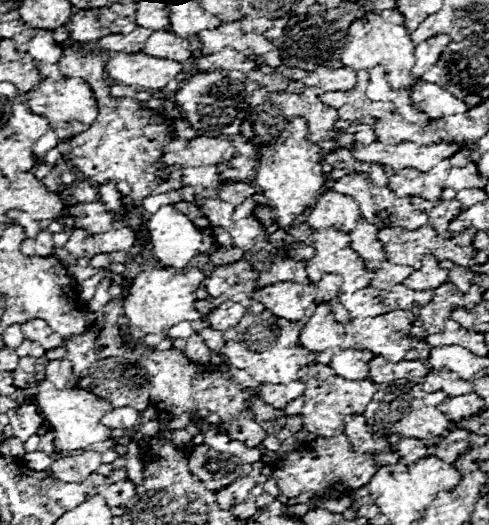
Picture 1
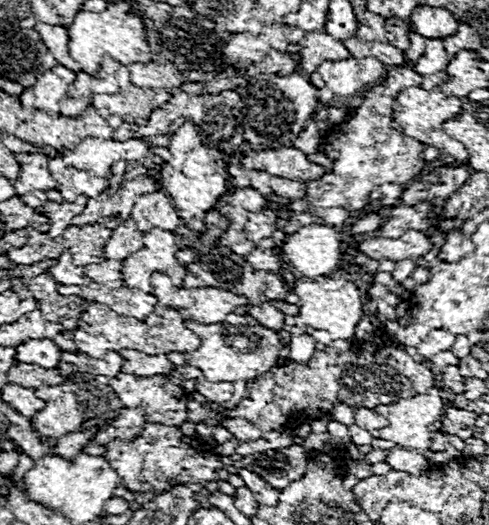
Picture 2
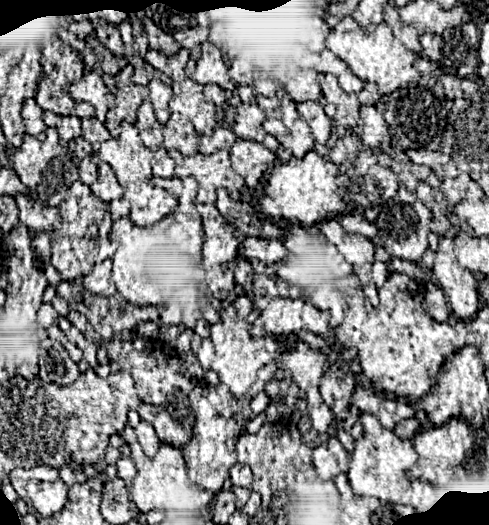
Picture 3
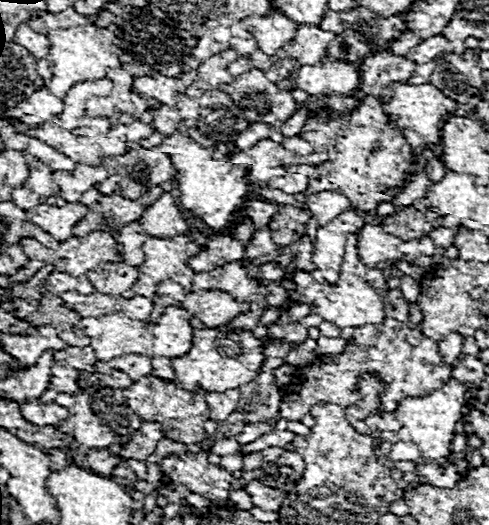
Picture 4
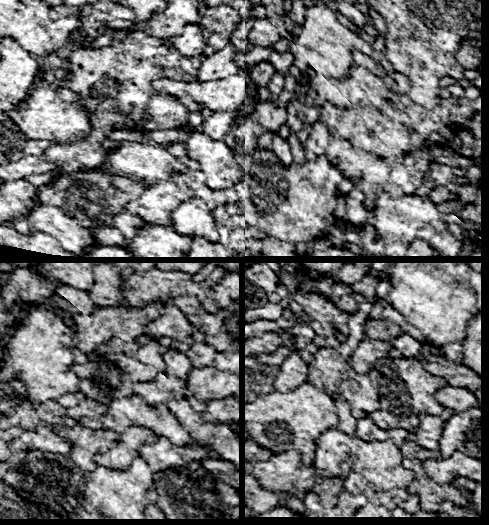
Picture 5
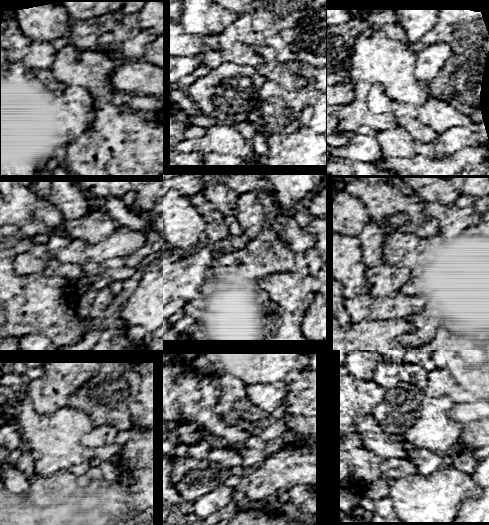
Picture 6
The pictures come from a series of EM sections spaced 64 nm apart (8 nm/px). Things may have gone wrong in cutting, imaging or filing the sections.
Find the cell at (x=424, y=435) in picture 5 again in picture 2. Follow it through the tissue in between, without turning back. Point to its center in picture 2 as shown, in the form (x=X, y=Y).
(x=28, y=377)

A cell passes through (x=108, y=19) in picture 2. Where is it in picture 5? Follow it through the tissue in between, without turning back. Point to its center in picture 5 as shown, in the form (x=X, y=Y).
(x=118, y=496)

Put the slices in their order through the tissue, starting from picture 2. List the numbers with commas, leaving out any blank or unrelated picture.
2, 1, 6, 3, 4, 5

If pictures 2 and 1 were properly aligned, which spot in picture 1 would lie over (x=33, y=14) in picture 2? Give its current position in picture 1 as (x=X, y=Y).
(x=446, y=29)

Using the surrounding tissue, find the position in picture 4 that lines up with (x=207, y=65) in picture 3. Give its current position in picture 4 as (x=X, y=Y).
(x=52, y=221)

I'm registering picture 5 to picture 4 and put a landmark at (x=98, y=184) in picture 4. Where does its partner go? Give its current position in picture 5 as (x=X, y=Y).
(x=146, y=375)

